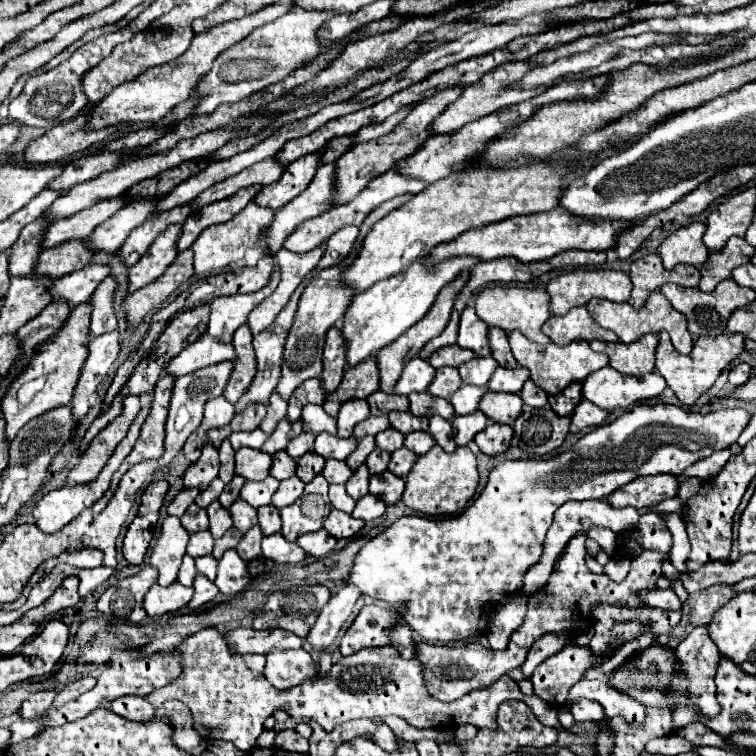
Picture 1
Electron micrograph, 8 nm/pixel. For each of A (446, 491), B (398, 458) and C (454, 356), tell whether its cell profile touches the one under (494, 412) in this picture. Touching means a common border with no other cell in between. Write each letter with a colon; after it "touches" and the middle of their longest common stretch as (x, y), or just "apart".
A: apart
B: apart
C: apart

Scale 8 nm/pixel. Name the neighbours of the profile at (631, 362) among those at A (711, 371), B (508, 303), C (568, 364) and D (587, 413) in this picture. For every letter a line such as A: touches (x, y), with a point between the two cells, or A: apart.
A: touches (655, 352)
B: apart
C: touches (608, 357)
D: apart

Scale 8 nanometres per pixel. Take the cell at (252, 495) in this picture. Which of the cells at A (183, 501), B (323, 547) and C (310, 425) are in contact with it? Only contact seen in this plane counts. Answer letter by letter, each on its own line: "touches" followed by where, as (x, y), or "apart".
A: apart
B: apart
C: apart

